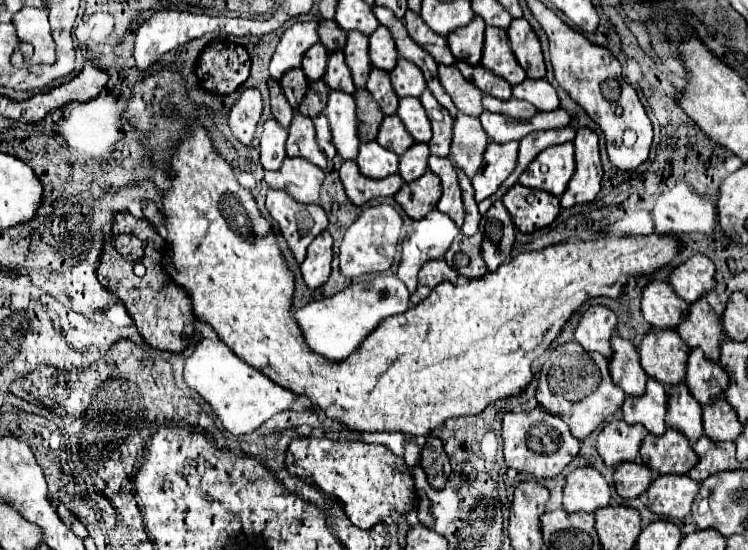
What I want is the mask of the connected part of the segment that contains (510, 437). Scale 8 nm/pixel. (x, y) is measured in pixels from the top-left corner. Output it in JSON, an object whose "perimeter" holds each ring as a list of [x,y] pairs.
{"perimeter":[[[534,408],[530,412],[508,412],[502,422],[502,440],[506,464],[538,478],[558,476],[580,450],[580,442],[572,436],[570,428],[558,416],[552,416],[542,408]]]}

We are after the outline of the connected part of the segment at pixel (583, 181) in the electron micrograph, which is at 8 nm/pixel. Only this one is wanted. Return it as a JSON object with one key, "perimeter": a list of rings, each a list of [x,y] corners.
{"perimeter":[[[578,128],[578,134],[574,138],[574,156],[576,172],[560,198],[560,204],[564,208],[582,202],[592,202],[594,196],[600,192],[602,164],[598,152],[598,136],[594,130]]]}

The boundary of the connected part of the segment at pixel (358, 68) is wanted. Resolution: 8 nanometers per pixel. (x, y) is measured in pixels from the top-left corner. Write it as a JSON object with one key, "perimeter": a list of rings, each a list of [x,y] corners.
{"perimeter":[[[358,30],[348,32],[344,56],[346,56],[346,64],[352,72],[352,80],[354,80],[356,88],[366,86],[368,74],[372,70],[372,64],[370,64],[370,58],[368,58],[368,36],[358,32]]]}

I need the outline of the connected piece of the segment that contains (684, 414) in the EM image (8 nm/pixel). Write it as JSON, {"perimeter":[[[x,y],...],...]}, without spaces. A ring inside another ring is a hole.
{"perimeter":[[[684,382],[668,388],[666,424],[674,430],[678,428],[690,442],[702,436],[702,404],[690,396]]]}

